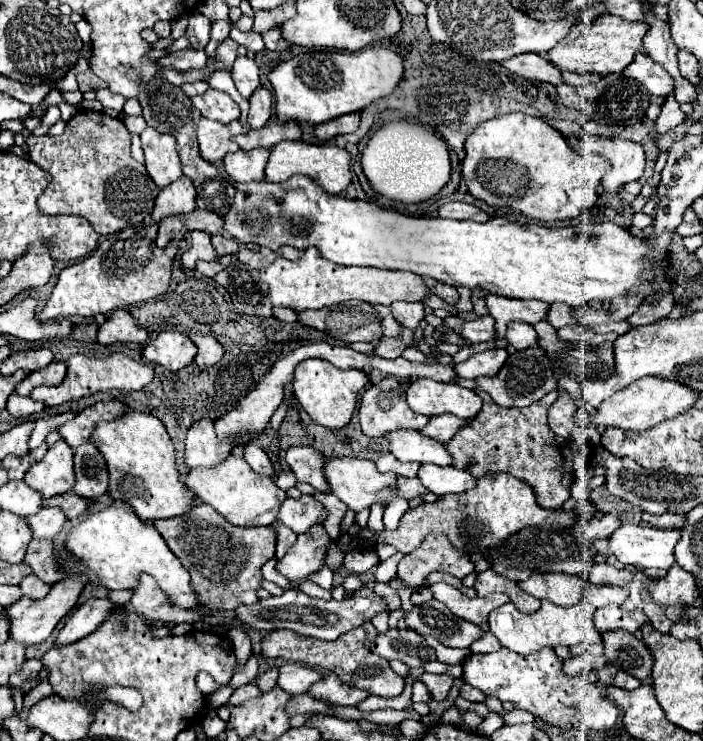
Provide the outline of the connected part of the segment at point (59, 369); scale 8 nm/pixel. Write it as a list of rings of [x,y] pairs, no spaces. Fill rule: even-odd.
[[[53,361],[49,363],[45,369],[39,369],[35,373],[29,373],[17,387],[15,387],[15,393],[19,395],[29,395],[33,387],[39,387],[39,385],[59,385],[63,379],[65,379],[65,371],[67,371],[67,365],[63,361]]]

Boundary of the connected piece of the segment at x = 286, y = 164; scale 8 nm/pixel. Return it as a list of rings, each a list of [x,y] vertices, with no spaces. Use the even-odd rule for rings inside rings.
[[[305,141],[277,143],[277,147],[273,147],[273,151],[271,151],[269,163],[265,167],[265,179],[271,183],[281,183],[281,181],[287,181],[295,173],[307,175],[307,177],[315,179],[327,193],[339,195],[351,183],[349,153],[347,153],[347,149],[341,149],[335,143],[319,143],[319,145],[311,145]]]

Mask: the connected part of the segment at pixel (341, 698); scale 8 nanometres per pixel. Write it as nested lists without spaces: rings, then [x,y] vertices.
[[[327,673],[321,679],[321,683],[313,685],[313,691],[311,691],[311,697],[325,701],[325,703],[331,703],[331,705],[359,705],[369,695],[371,695],[369,691],[349,687],[333,673]]]

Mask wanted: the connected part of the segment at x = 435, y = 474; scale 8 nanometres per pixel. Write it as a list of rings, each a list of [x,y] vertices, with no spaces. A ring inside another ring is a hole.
[[[421,465],[419,475],[421,483],[435,495],[463,493],[477,485],[477,479],[465,469],[457,467],[439,467],[439,465]]]

